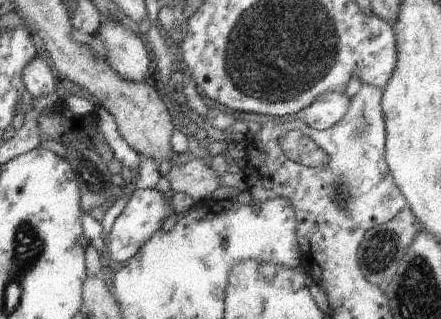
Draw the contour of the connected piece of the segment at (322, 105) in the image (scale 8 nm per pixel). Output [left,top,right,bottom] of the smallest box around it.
[301,93,351,131]

